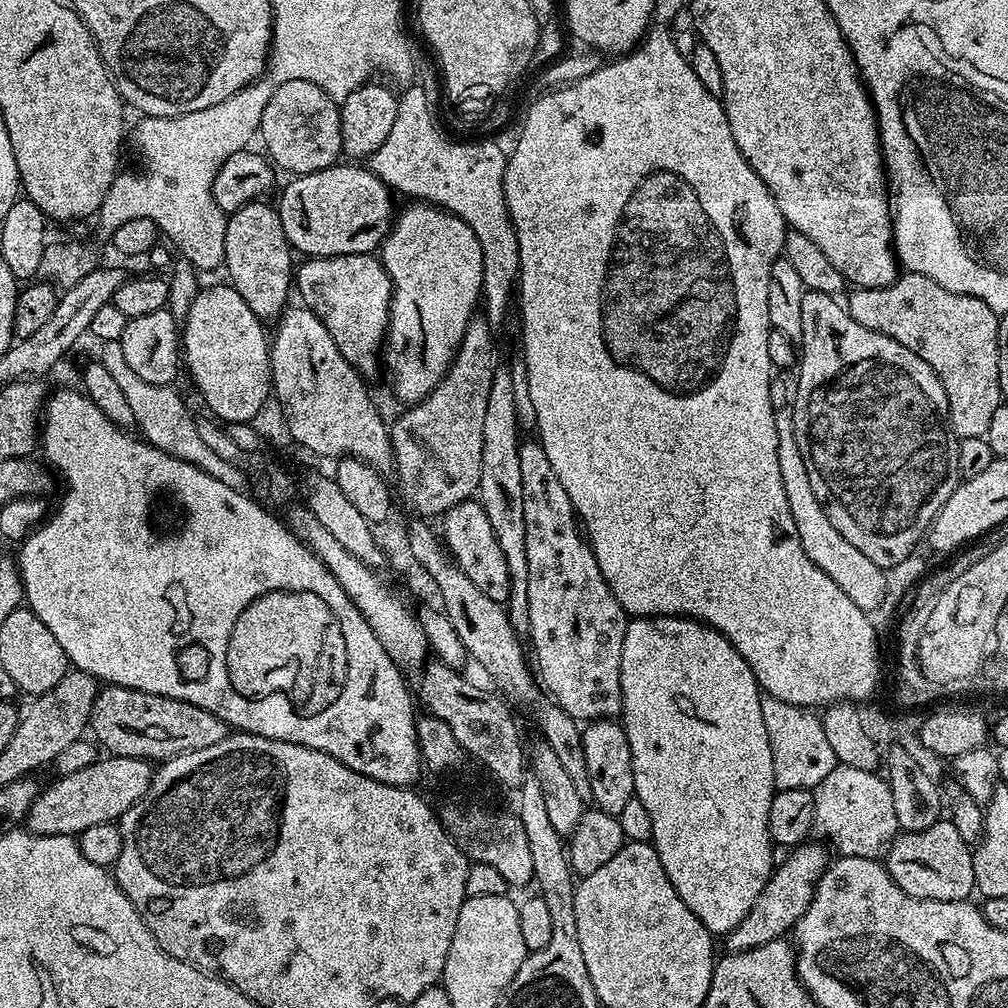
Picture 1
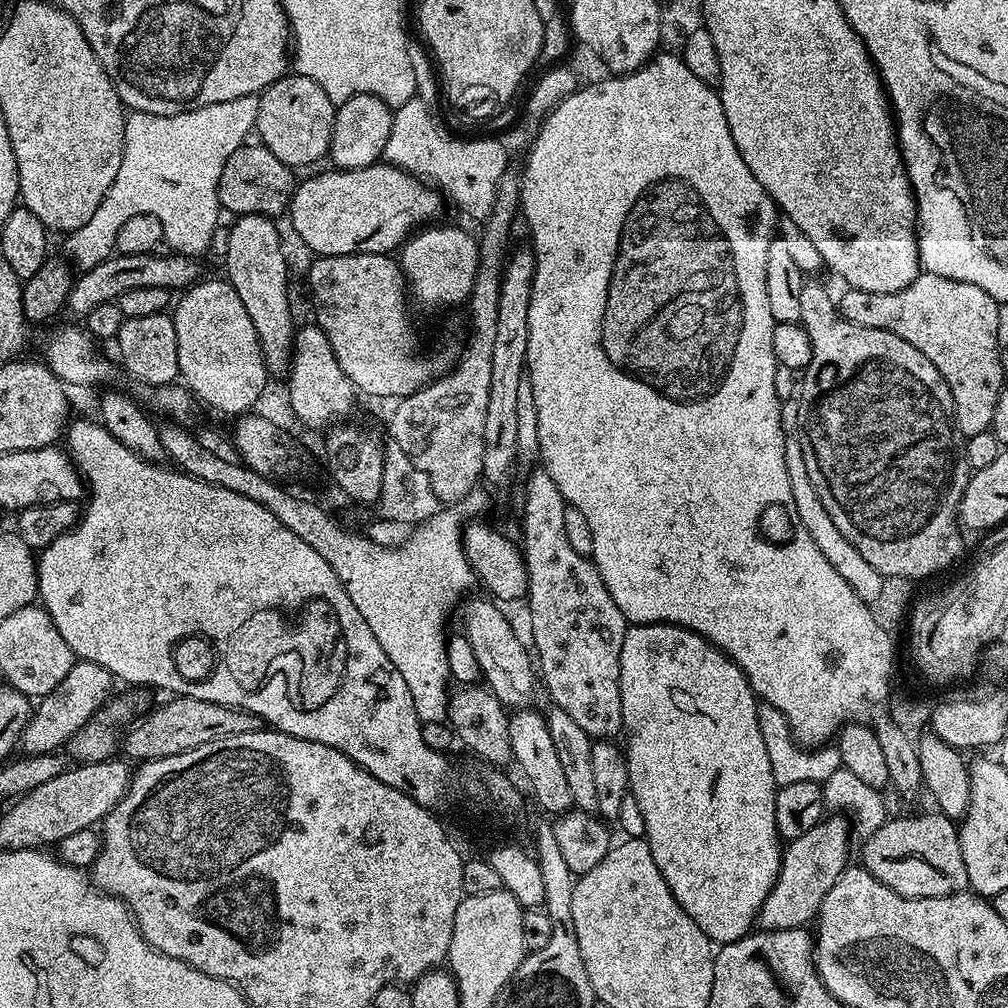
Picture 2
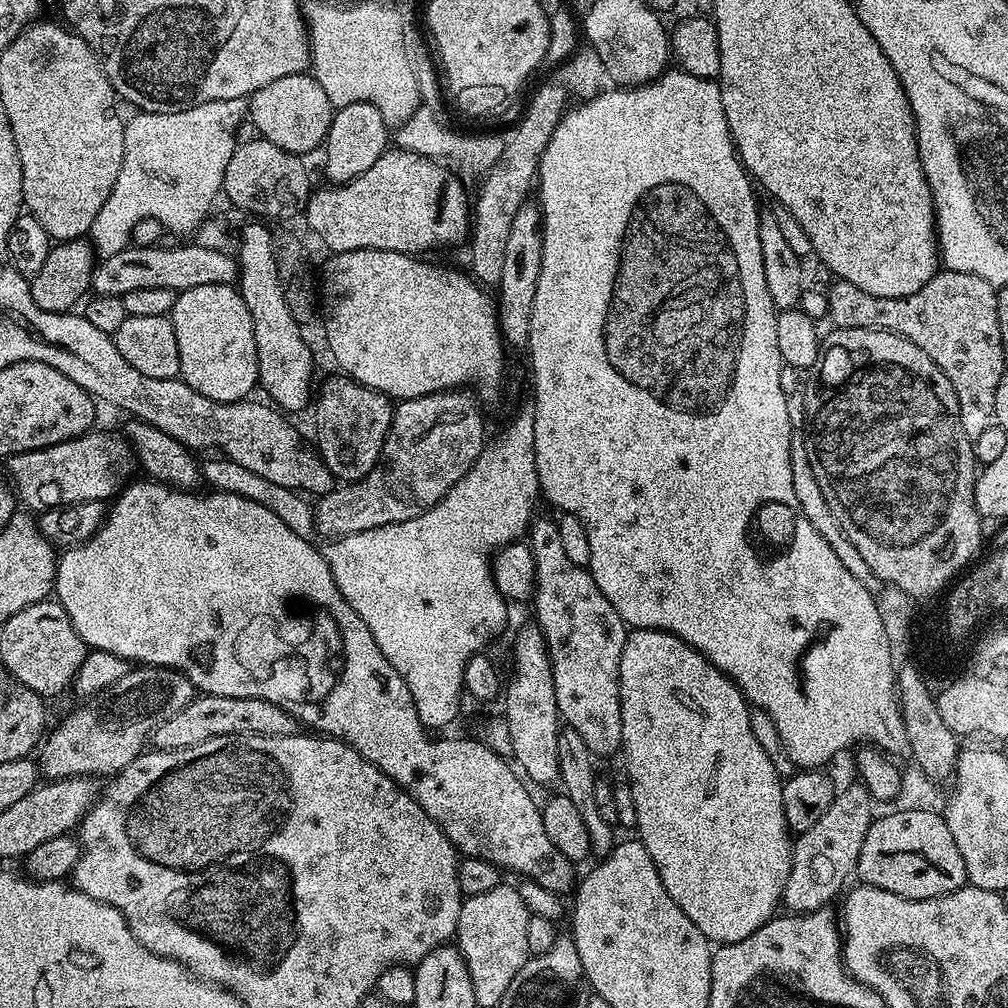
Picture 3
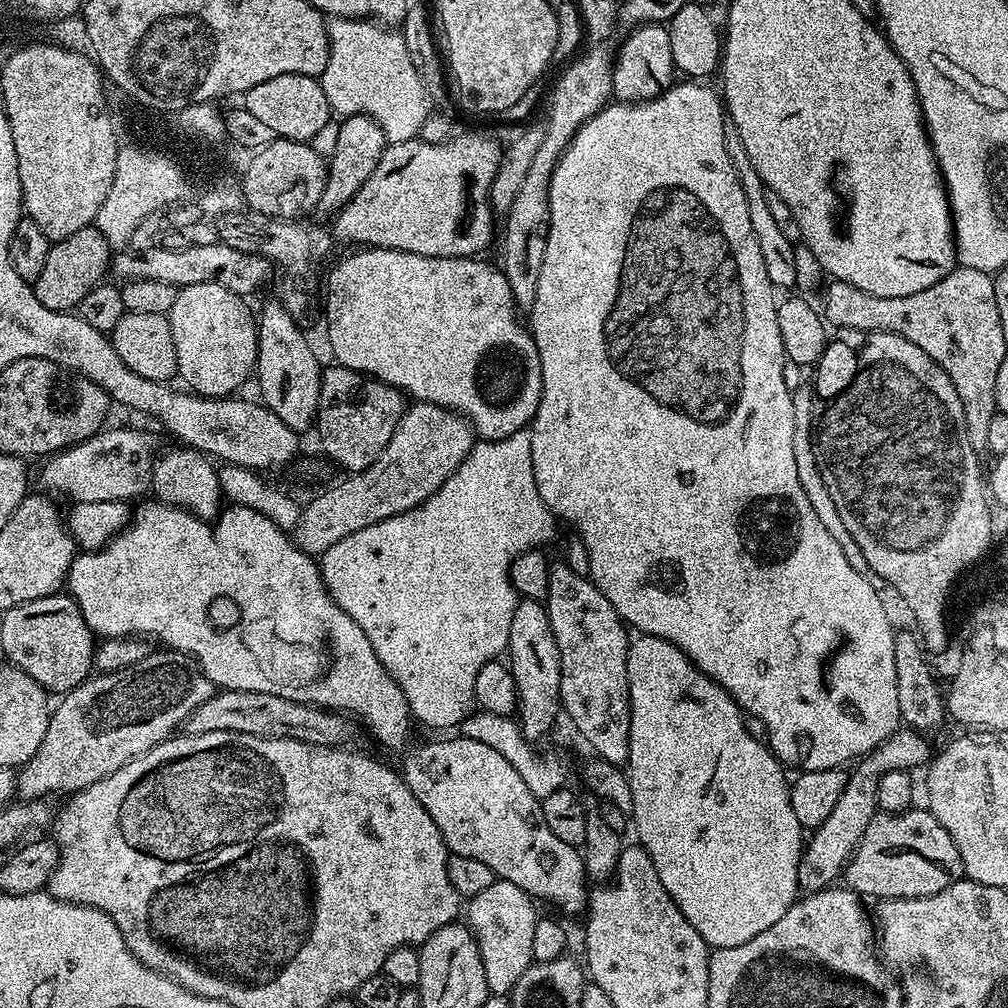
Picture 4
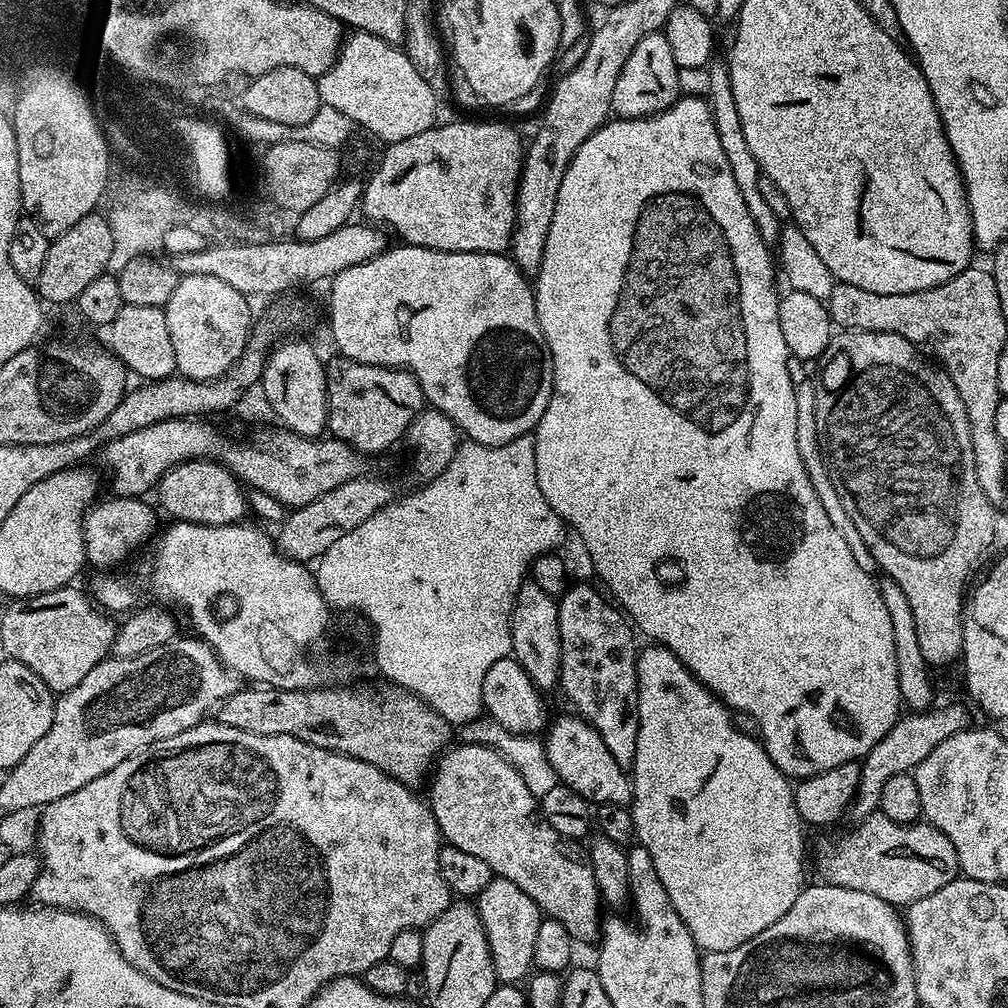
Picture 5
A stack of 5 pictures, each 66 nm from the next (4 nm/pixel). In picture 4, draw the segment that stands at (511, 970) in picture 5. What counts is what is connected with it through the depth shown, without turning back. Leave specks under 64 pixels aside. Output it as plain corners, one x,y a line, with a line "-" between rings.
499,878
490,886
486,886
482,894
471,897
467,901
466,923
472,929
472,937
478,946
489,993
511,993
518,978
522,978
522,974
526,974
528,967
533,964
532,943
534,926
538,919
535,906
537,907
533,897
527,892
514,886
514,882
506,882

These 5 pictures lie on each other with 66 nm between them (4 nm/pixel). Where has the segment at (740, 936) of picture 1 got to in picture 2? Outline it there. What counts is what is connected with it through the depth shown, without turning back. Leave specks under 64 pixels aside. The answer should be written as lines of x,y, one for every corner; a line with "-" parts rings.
828,814
819,820
814,830
806,830
802,838
787,841
780,858
780,873
762,902
758,924
765,932
790,930
811,925
822,906
822,898
830,894
830,886
838,882
844,869
849,867
848,832
850,824
840,814

